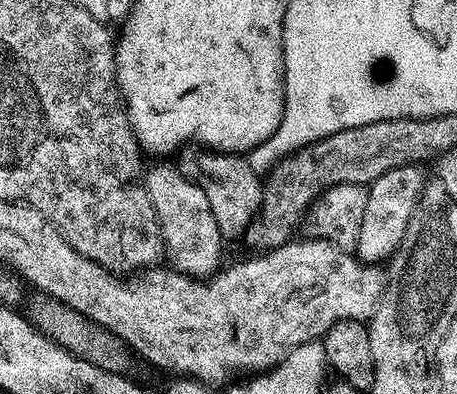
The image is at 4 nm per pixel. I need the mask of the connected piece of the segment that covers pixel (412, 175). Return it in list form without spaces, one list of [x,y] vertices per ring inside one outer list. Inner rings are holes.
[[[408,164],[407,166],[395,166],[387,170],[387,174],[379,174],[375,182],[368,185],[367,207],[363,209],[363,222],[359,225],[359,238],[355,254],[358,259],[365,264],[378,265],[382,260],[386,261],[392,257],[399,245],[403,242],[403,234],[407,234],[407,222],[411,222],[413,211],[417,209],[417,204],[421,201],[421,196],[425,192],[427,183],[427,172],[425,176],[424,167],[421,164]]]

